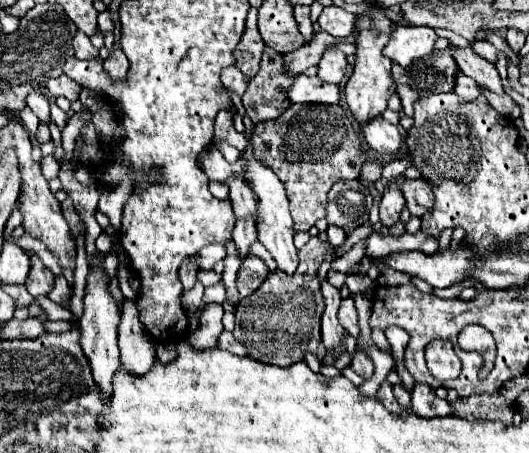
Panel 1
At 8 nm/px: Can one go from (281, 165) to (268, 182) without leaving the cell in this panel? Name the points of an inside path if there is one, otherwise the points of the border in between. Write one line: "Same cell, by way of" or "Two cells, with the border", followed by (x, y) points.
Two cells, with the border (249, 146), (254, 152), (255, 160), (267, 165), (267, 168), (270, 168), (283, 183), (296, 233)

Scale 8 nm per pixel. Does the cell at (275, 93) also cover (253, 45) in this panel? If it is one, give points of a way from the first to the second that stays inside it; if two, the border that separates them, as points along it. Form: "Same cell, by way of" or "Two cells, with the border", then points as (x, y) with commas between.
Two cells, with the border (250, 81), (257, 75), (257, 72), (259, 72), (261, 58), (266, 46)

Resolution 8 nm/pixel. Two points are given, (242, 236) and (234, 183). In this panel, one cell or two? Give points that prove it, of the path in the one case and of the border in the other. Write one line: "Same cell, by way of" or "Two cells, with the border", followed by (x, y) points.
Two cells, with the border (239, 220), (245, 221), (246, 219), (252, 218), (256, 223)

